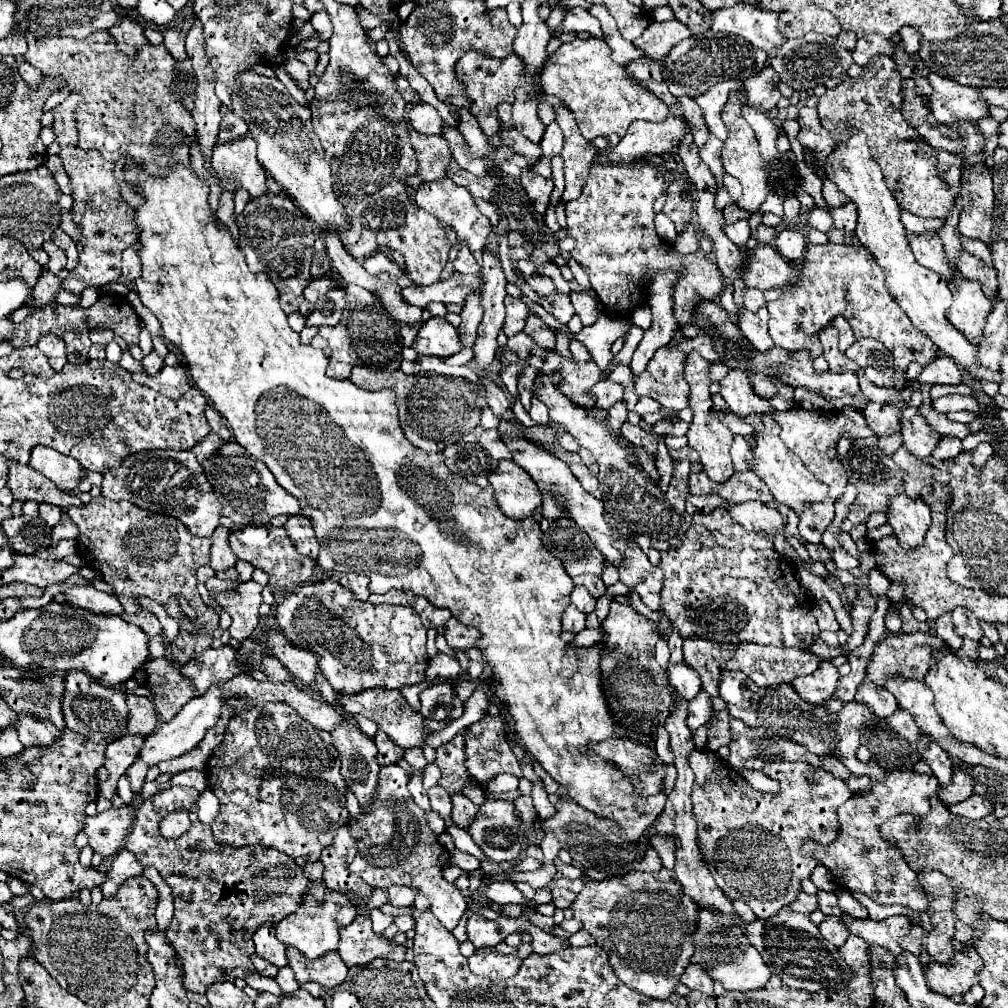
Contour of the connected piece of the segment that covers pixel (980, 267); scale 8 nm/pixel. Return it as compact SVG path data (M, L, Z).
M963 252L959 258L959 272L967 278L967 280L977 280L983 286L983 292L989 300L997 298L997 272L993 268L989 268L987 264L983 264L981 258L971 256L969 252Z

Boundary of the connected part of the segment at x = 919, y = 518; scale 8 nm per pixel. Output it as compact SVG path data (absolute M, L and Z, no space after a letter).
M899 488L897 496L891 498L887 522L891 524L899 546L909 552L923 546L931 524L931 512L921 498L909 498L903 488Z

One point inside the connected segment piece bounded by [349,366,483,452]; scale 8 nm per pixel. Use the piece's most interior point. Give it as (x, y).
(435, 411)

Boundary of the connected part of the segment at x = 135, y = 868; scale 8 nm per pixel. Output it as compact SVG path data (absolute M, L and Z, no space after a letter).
M121 850L115 858L113 858L113 868L109 868L107 872L107 880L103 882L101 886L101 892L103 892L103 898L111 896L113 892L119 890L121 882L129 876L139 876L143 872L143 866L139 864L139 860L135 858L133 852L129 850Z

